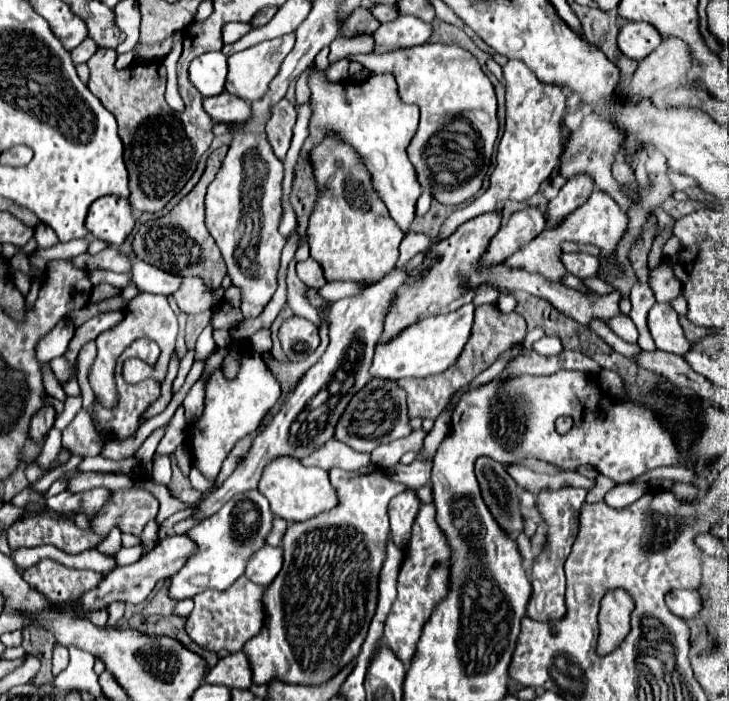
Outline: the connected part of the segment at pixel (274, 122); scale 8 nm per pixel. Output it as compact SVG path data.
M281 99L277 105L273 105L273 109L269 111L269 121L265 123L267 141L273 147L277 159L281 161L285 159L285 153L289 149L291 129L295 125L295 119L297 119L295 105L289 103L287 99Z

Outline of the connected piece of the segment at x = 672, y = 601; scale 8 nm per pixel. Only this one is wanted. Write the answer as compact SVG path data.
M671 591L665 601L669 609L683 619L695 619L703 607L699 591Z

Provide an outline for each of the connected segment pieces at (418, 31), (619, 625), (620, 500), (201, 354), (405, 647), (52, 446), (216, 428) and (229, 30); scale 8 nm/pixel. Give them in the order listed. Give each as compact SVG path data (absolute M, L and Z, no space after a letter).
M401 15L391 23L383 23L375 33L377 49L375 53L389 53L395 49L407 49L415 45L423 45L429 41L433 27L419 17Z
M613 589L601 599L598 614L599 636L596 652L609 655L621 641L625 641L631 629L631 613L633 613L633 597L625 593L625 589Z
M647 483L617 485L605 495L605 503L613 509L623 509L625 505L631 505L633 501L637 501L643 493L647 493Z
M207 325L196 342L195 361L207 359L211 352L213 352L215 349L215 346L216 345L213 339L213 329L211 325Z
M433 503L421 505L419 515L413 525L411 541L405 549L405 561L399 573L399 595L391 607L391 613L385 621L385 645L405 663L413 661L413 653L417 651L417 641L421 637L421 629L433 613L437 601L445 597L449 591L449 573L451 573L451 549L445 539L445 533L437 525L436 509Z
M51 429L47 441L45 441L43 449L41 449L41 455L37 457L37 459L39 459L37 463L39 463L39 465L45 465L45 469L53 467L53 463L57 461L61 449L63 449L63 447L61 447L61 431L59 431L59 429Z
M251 353L249 357L243 357L239 375L233 381L225 379L219 369L209 377L205 411L189 431L193 461L209 481L217 477L221 463L235 447L235 443L259 427L263 415L277 403L279 397L281 397L281 383L275 379L271 369L263 365L259 353Z
M229 23L223 29L223 43L235 43L237 39L241 39L251 29L253 29L251 23Z

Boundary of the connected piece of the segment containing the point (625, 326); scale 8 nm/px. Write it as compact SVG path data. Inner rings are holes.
M627 315L613 317L613 319L609 321L609 327L611 327L611 331L613 331L617 337L621 337L621 339L627 341L627 343L637 343L637 339L639 339L637 327L635 327L635 323L633 323Z

